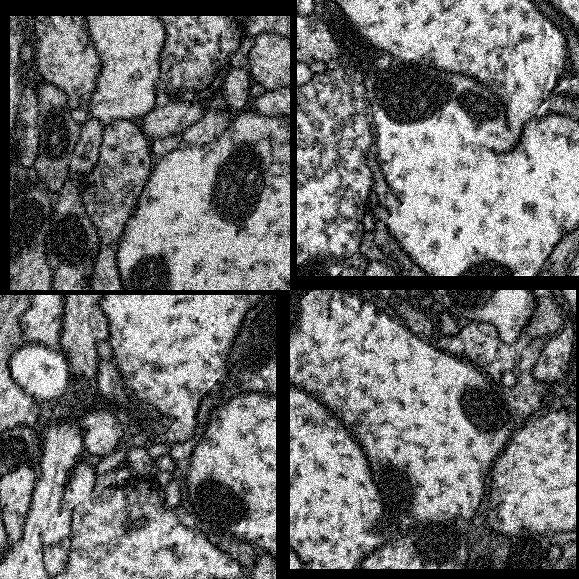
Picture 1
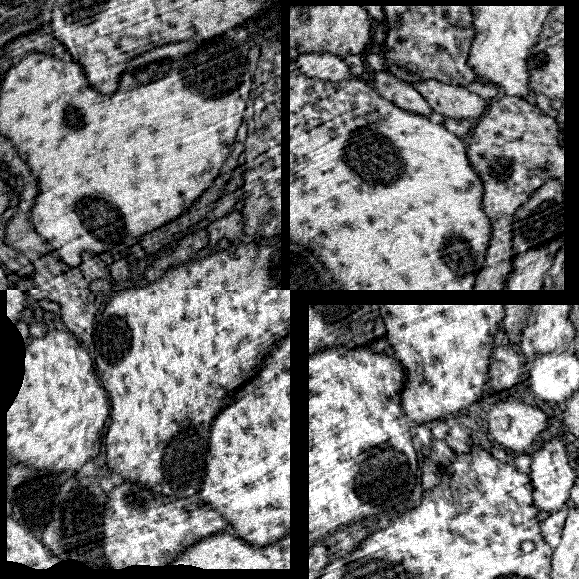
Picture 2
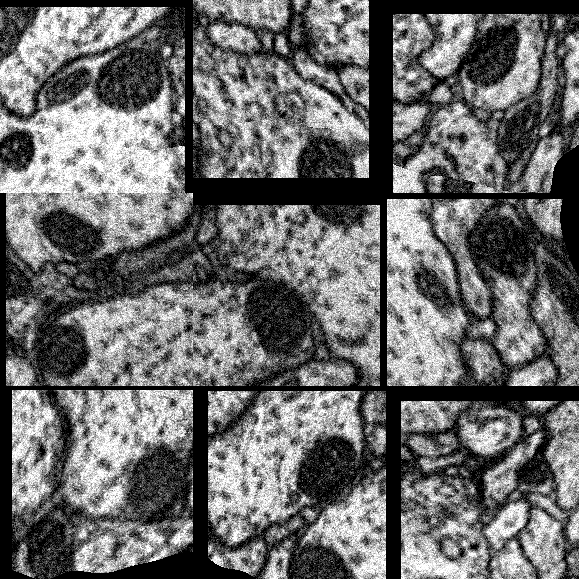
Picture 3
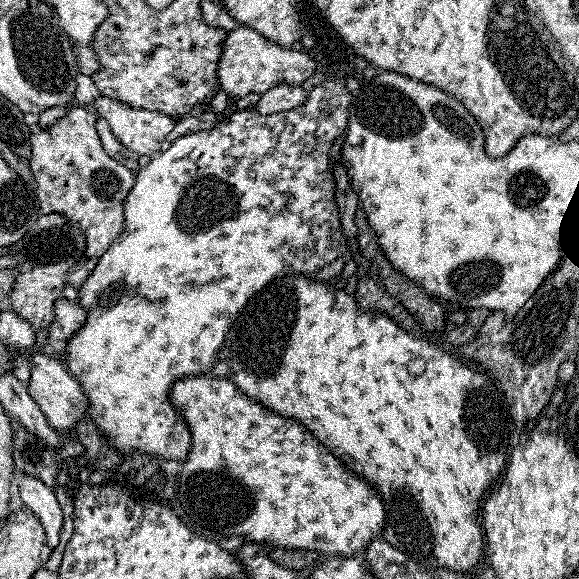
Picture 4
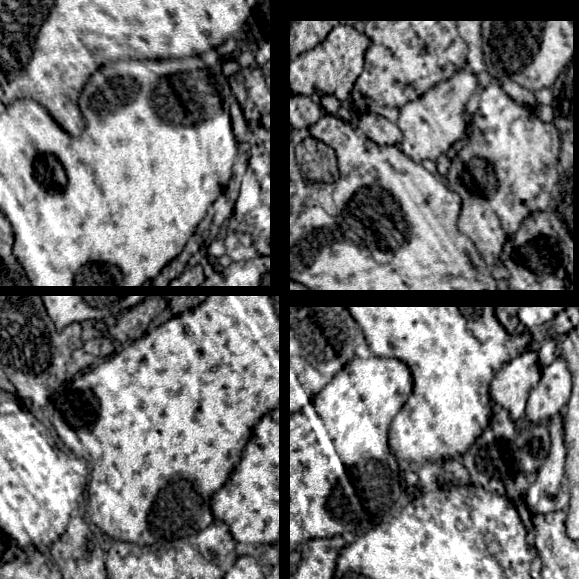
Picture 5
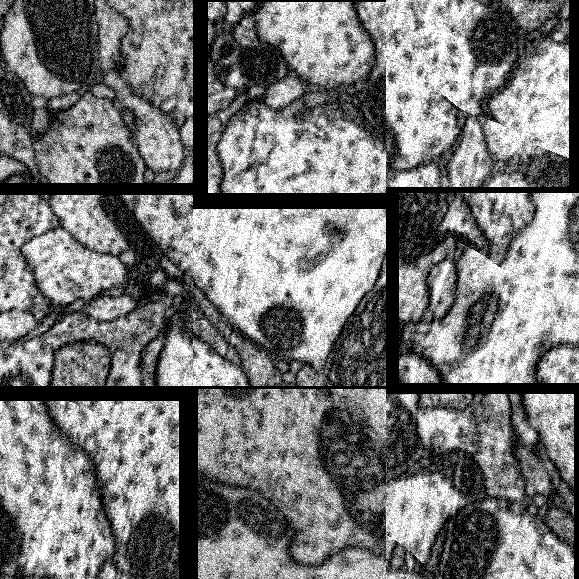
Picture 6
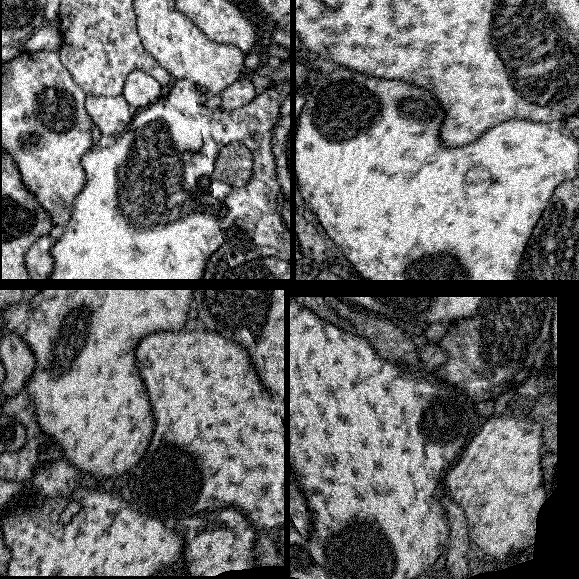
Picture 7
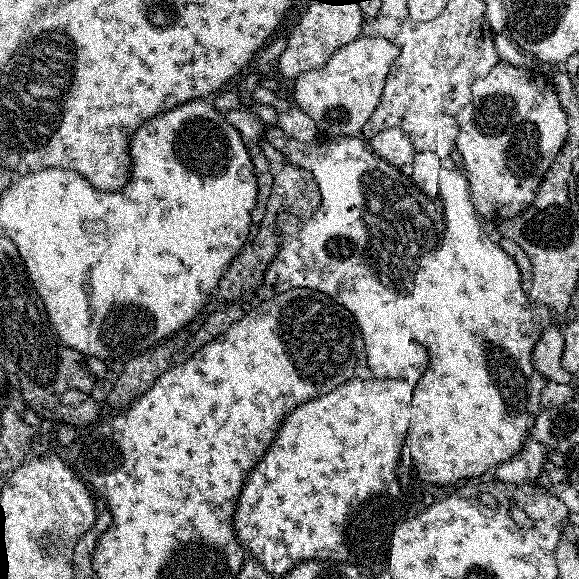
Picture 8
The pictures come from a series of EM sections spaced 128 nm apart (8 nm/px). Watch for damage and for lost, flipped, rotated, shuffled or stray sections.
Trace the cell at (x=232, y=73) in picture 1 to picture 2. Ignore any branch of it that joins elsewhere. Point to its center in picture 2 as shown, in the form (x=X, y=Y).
(x=374, y=59)

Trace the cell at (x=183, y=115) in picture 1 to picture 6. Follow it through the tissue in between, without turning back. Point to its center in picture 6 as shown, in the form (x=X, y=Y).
(x=158, y=143)

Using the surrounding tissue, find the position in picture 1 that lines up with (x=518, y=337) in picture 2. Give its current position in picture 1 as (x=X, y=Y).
(x=73, y=328)

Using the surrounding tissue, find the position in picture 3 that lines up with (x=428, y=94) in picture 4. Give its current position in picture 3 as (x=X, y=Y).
(x=97, y=60)

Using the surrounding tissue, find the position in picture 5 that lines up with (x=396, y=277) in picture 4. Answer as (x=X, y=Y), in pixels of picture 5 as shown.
(x=162, y=269)

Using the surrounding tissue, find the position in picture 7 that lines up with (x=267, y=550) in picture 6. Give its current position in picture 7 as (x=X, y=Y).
(x=429, y=137)

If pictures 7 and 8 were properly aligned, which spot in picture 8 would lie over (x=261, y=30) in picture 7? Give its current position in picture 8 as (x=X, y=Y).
(x=265, y=59)

